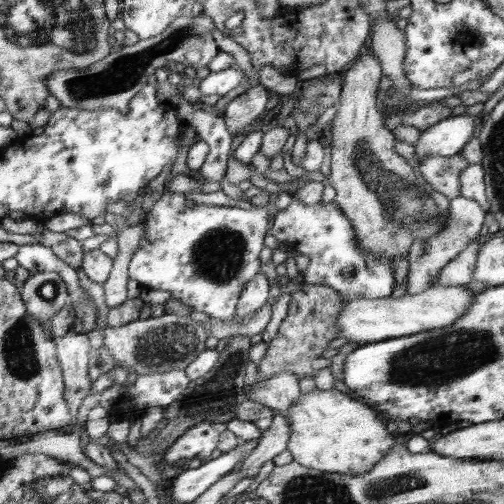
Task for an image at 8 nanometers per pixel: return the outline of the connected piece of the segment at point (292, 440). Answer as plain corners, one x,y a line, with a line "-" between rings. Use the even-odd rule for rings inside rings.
335,388
301,394
301,397
284,412
291,428
287,449
292,453
293,460
308,468
320,472
332,472
348,476
358,476
374,468
390,452
396,444
396,438
386,430
386,422
360,401
342,394

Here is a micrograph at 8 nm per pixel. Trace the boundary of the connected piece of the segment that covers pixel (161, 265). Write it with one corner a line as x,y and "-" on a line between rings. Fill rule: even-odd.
164,190
160,199
150,208
150,211
146,213
145,228
146,232
144,234
144,240
140,244
140,248
136,250
136,253
132,255
132,260
130,260
128,266
128,276
132,280
136,280
140,284
141,288
151,289
151,290
164,290
170,292
172,299
179,300
186,306
190,307
192,311
203,312
207,314
208,317
212,319
222,320
222,321
232,321
235,320
235,316
238,314
239,299
242,292
245,290
247,285
251,283
253,279
260,272
260,250
264,248
262,240
264,236
268,234
268,210
265,206
256,206
252,209
246,210
239,207
229,207
229,206
217,206
217,205
203,205
194,204
192,208
186,205
185,196
180,193
170,192

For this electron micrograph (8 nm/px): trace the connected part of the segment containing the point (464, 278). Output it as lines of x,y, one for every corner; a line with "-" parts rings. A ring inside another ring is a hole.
478,238
464,250
464,252
460,252
456,259
448,262
448,265
444,266
444,269
438,273
438,279
436,279
436,283
432,286
436,286
436,284
447,285
447,286
462,286
467,285
472,281
472,273
474,273
474,265
476,265
476,256
478,256
478,250
480,249
480,244
478,243

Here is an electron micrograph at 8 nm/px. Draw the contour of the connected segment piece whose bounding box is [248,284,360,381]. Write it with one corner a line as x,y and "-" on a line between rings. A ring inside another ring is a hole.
305,284
296,291
291,292
290,304
288,304
288,316
282,322
275,338
270,342
261,341
252,345
248,350
248,357
258,368
260,377
275,376
276,373
288,371
296,375
298,380
304,377
314,378
318,373
328,366
331,368
332,376
343,381
345,356
359,347
357,342
348,342
339,348
338,353
331,359
322,357
328,344
339,337
339,330
335,327
336,313
340,313
344,307
342,298
334,289
327,285

